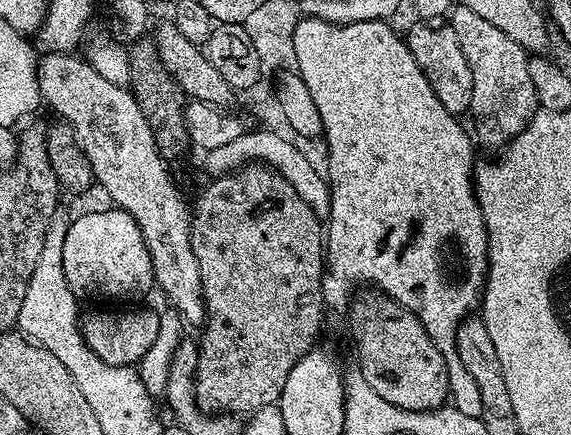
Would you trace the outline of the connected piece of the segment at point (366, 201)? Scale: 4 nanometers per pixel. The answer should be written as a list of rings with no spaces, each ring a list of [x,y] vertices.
[[[302,16],[299,17],[296,32],[292,36],[292,44],[296,48],[297,72],[304,80],[304,84],[308,84],[308,92],[312,92],[312,101],[316,103],[316,108],[320,112],[324,143],[326,142],[327,167],[325,166],[325,169],[328,171],[330,183],[330,217],[324,230],[322,300],[329,309],[331,306],[334,310],[343,309],[342,311],[345,311],[351,305],[359,287],[370,283],[381,293],[387,294],[389,298],[396,300],[407,310],[411,310],[420,320],[420,324],[424,324],[424,332],[432,336],[432,344],[436,344],[436,348],[440,348],[444,356],[450,385],[449,401],[452,406],[464,412],[466,416],[481,418],[484,404],[480,401],[480,387],[476,385],[476,380],[472,380],[468,368],[464,368],[464,363],[460,360],[460,352],[456,350],[456,332],[460,324],[464,319],[471,317],[482,305],[482,293],[486,291],[486,270],[490,267],[486,225],[478,198],[474,194],[475,143],[467,127],[465,130],[458,123],[461,121],[455,115],[450,114],[448,108],[440,104],[440,100],[436,100],[436,92],[432,92],[432,84],[428,84],[420,64],[416,64],[416,56],[412,56],[412,52],[406,47],[405,37],[401,33],[398,35],[390,25],[389,21],[379,20],[377,22],[350,22],[346,26],[341,26],[335,22]]]

